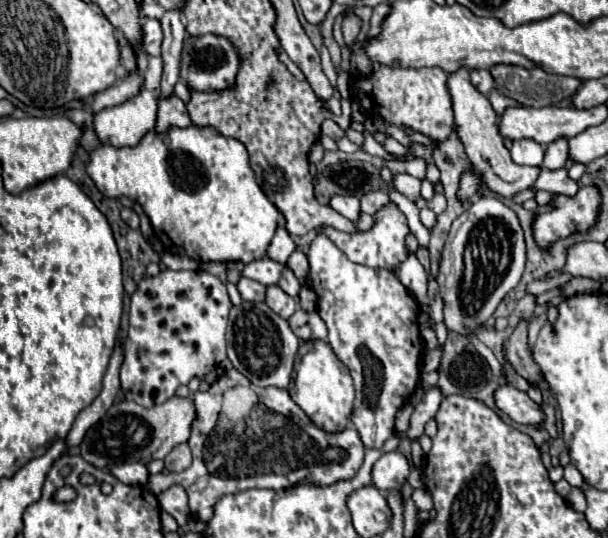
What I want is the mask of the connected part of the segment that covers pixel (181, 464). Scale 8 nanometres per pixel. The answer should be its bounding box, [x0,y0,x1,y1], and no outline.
[164,444,192,472]

